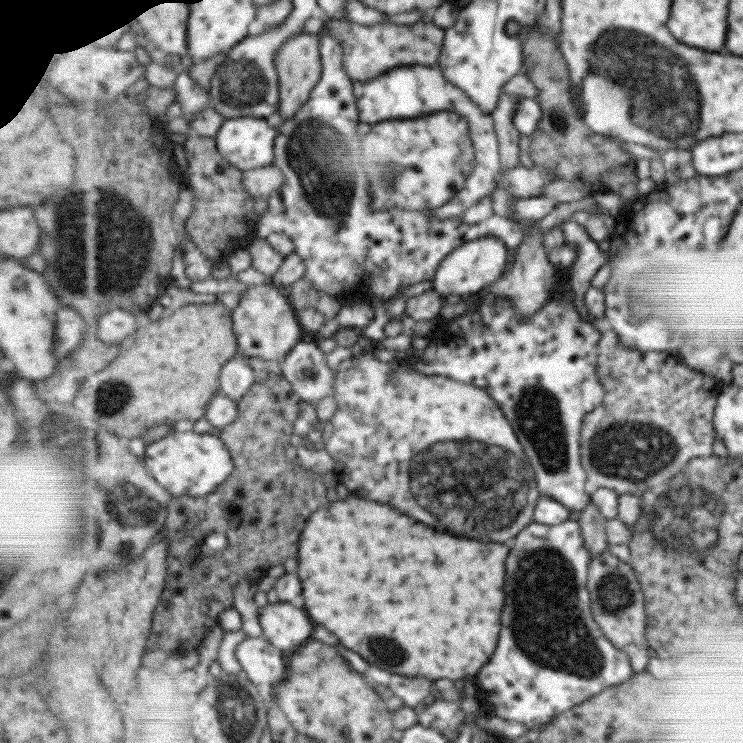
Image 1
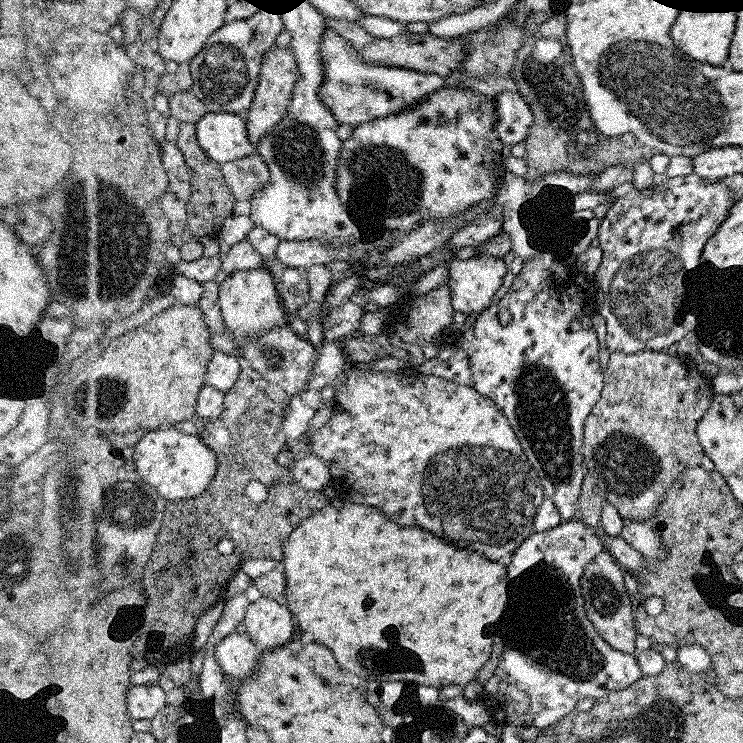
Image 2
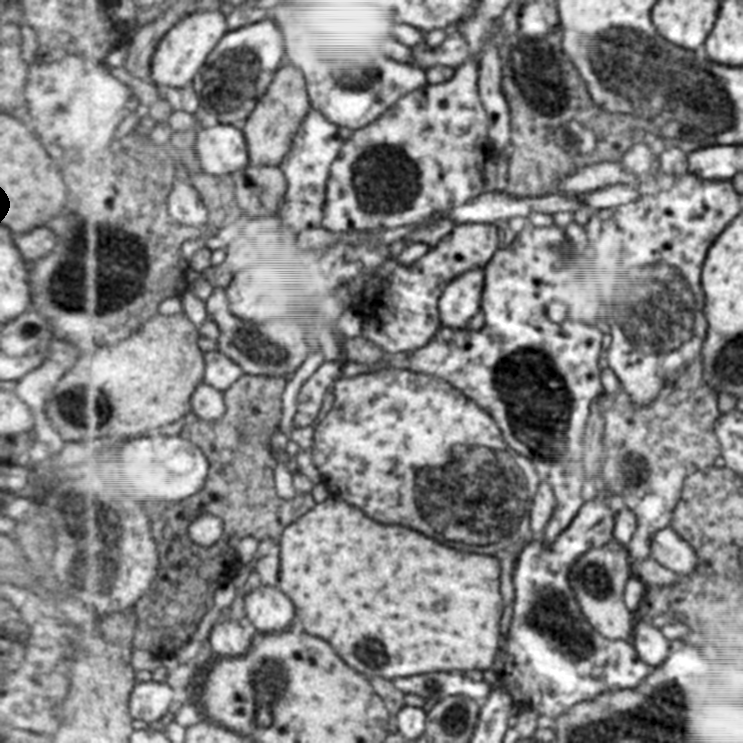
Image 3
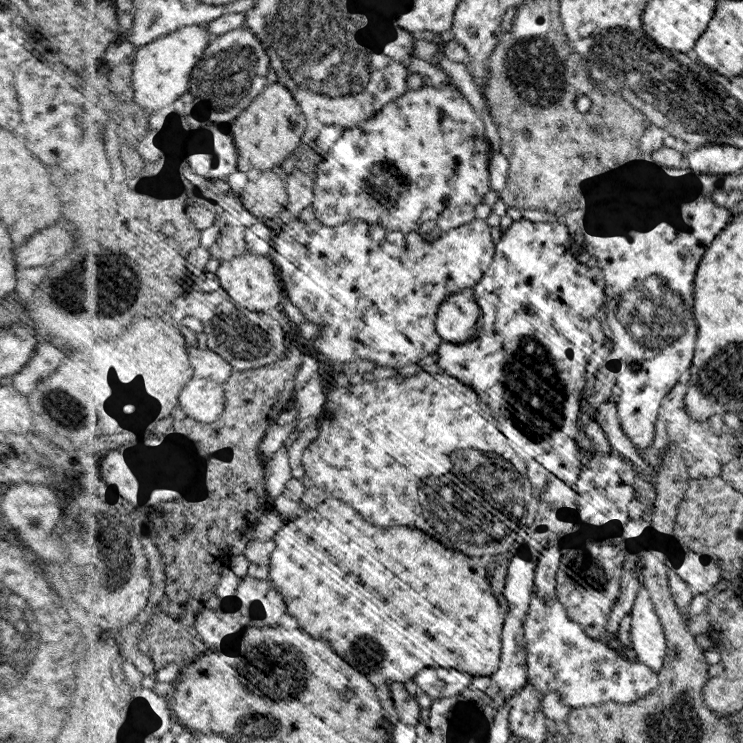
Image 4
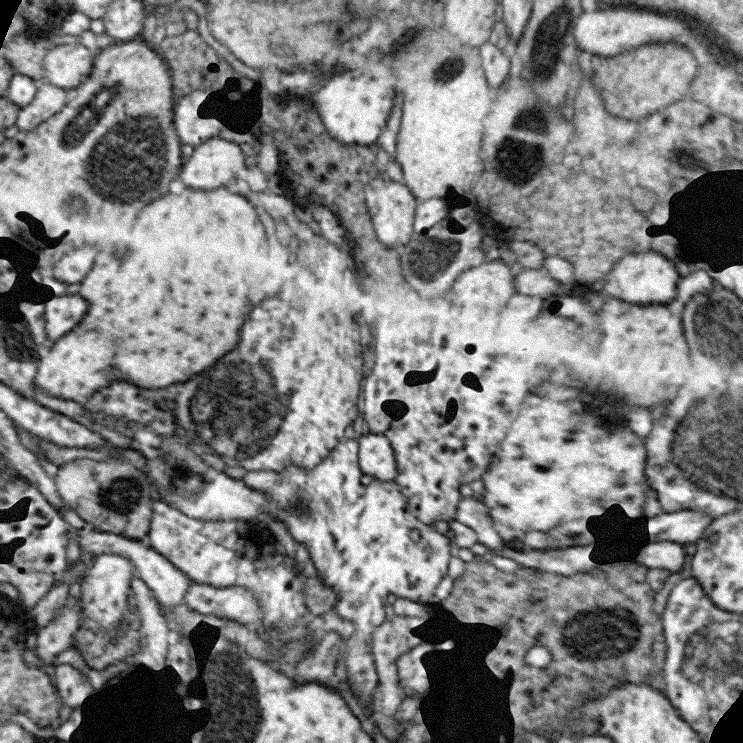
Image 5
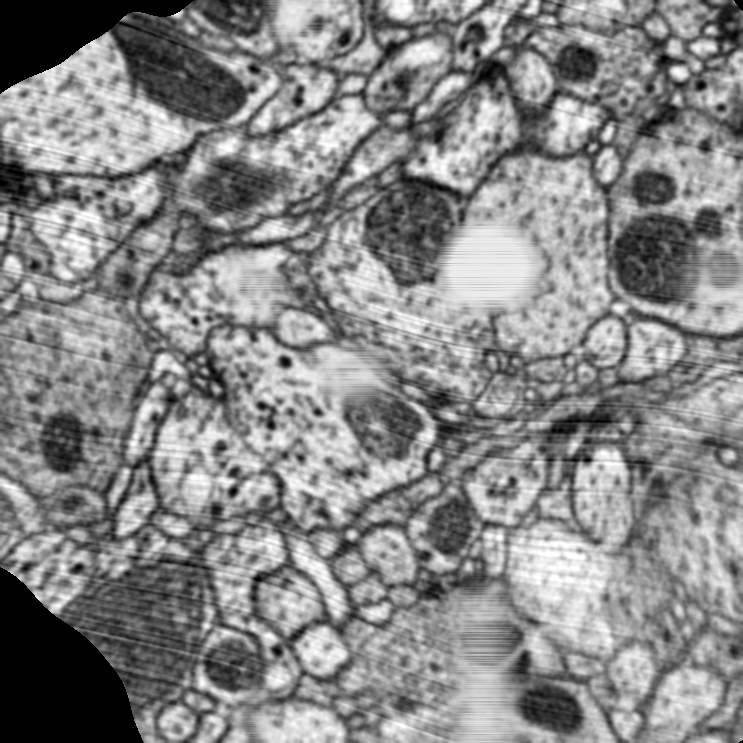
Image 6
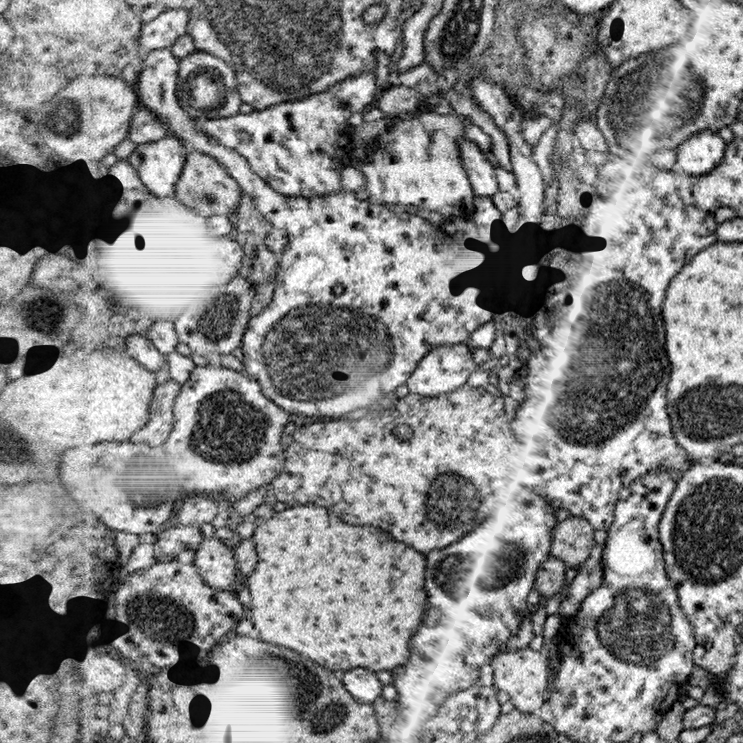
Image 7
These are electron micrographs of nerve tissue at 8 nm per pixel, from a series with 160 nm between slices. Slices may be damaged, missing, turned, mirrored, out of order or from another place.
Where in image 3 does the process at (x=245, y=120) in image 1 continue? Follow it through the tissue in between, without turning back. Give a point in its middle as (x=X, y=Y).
(x=224, y=150)

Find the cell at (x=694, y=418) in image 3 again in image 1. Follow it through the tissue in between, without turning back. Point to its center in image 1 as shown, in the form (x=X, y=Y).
(x=658, y=415)

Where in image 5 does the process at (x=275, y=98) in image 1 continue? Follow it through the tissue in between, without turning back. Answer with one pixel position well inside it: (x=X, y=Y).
(x=721, y=335)

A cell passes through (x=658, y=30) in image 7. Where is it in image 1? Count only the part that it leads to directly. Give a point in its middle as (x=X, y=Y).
(x=701, y=18)

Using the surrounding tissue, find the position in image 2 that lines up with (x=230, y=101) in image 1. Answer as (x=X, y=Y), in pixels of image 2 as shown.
(x=216, y=92)

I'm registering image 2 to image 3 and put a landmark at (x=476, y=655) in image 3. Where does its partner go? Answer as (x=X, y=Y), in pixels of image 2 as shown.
(x=473, y=667)

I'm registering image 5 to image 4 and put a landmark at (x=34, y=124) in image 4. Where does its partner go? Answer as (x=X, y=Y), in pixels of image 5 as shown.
(x=704, y=122)

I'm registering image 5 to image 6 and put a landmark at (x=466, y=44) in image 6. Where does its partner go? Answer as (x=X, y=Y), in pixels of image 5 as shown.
(x=64, y=455)

